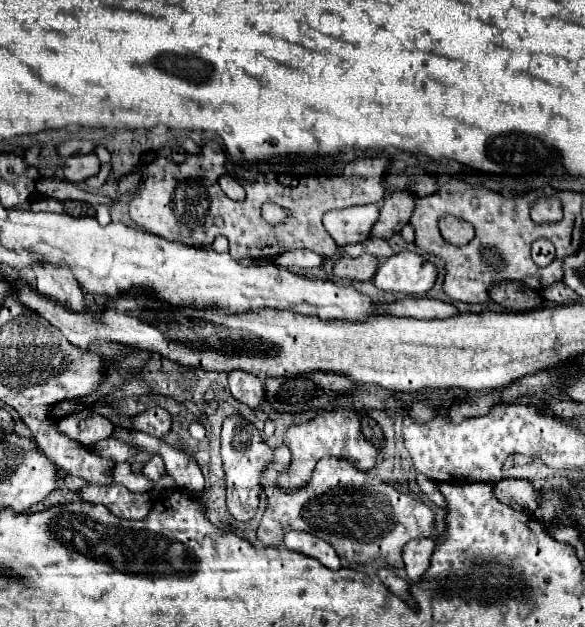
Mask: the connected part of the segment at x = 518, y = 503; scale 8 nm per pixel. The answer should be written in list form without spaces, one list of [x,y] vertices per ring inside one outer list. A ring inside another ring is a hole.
[[[503,478],[493,486],[493,492],[499,502],[515,508],[515,510],[525,510],[533,514],[537,510],[537,492],[533,490],[529,480],[521,478]]]

